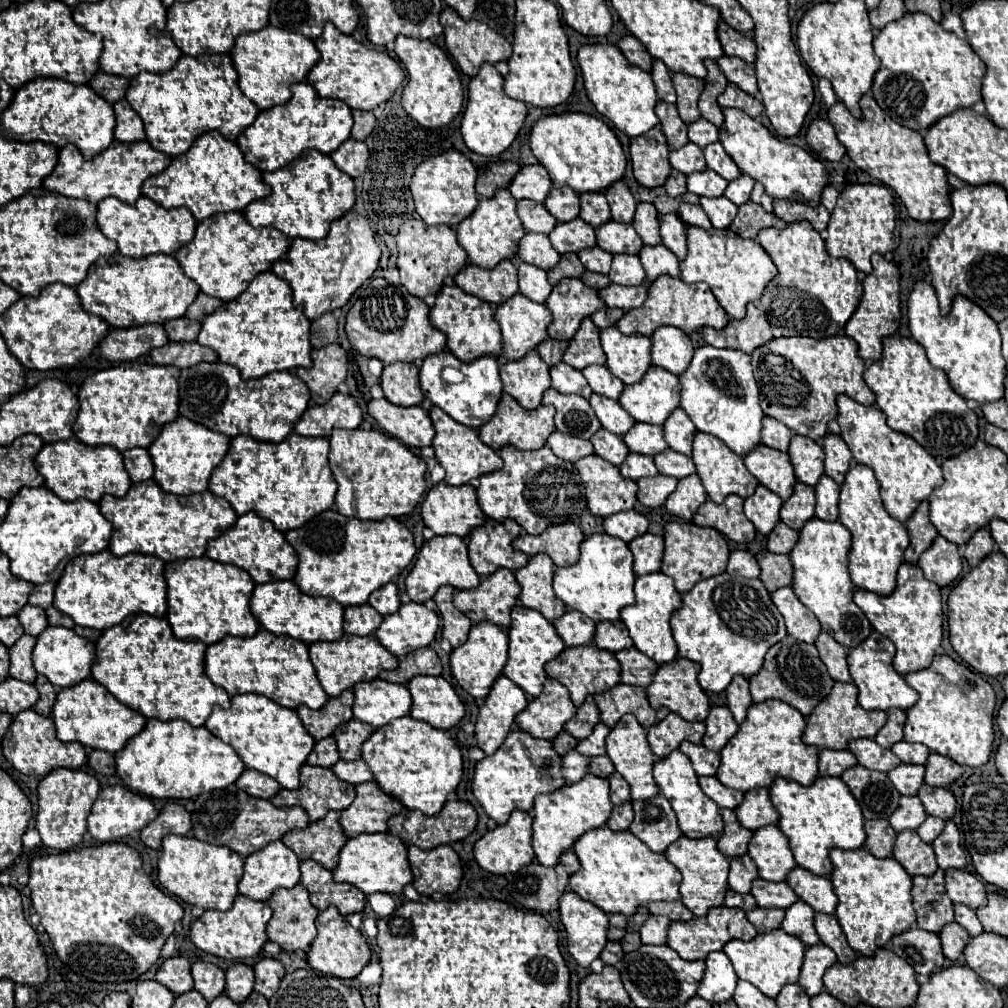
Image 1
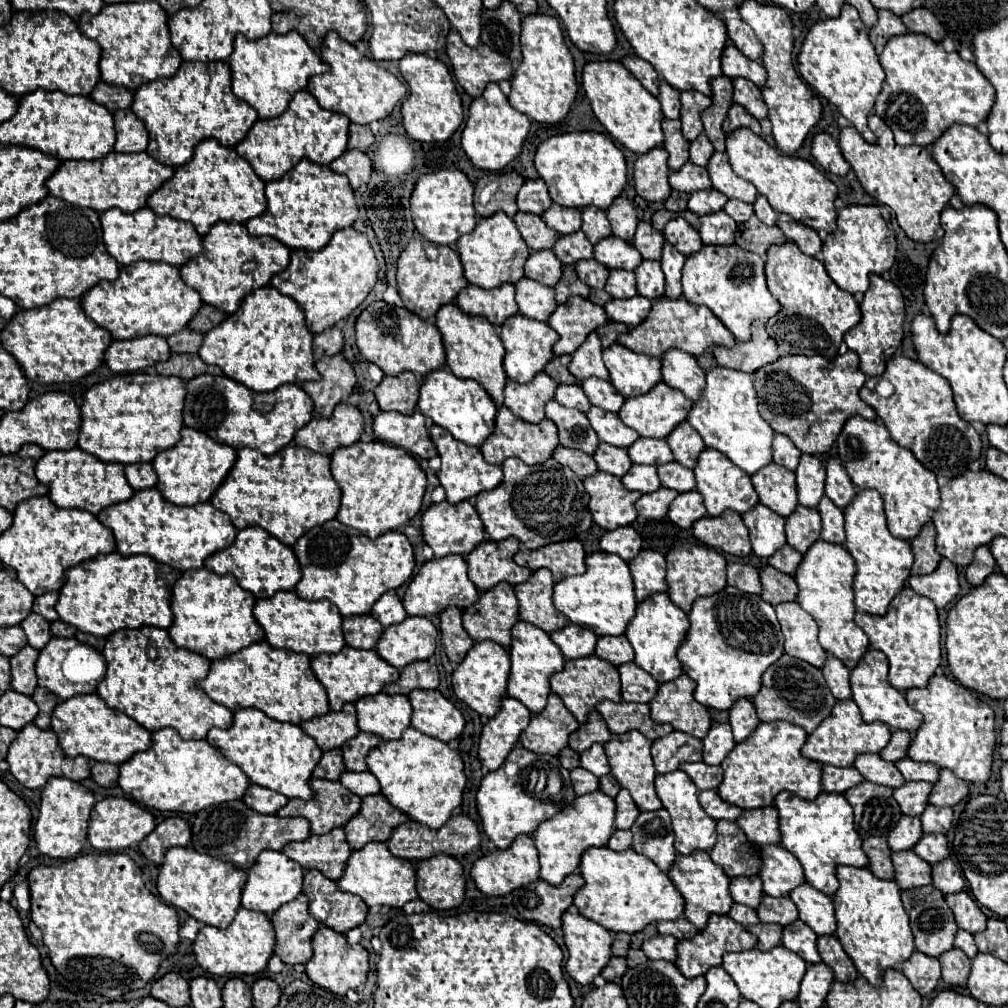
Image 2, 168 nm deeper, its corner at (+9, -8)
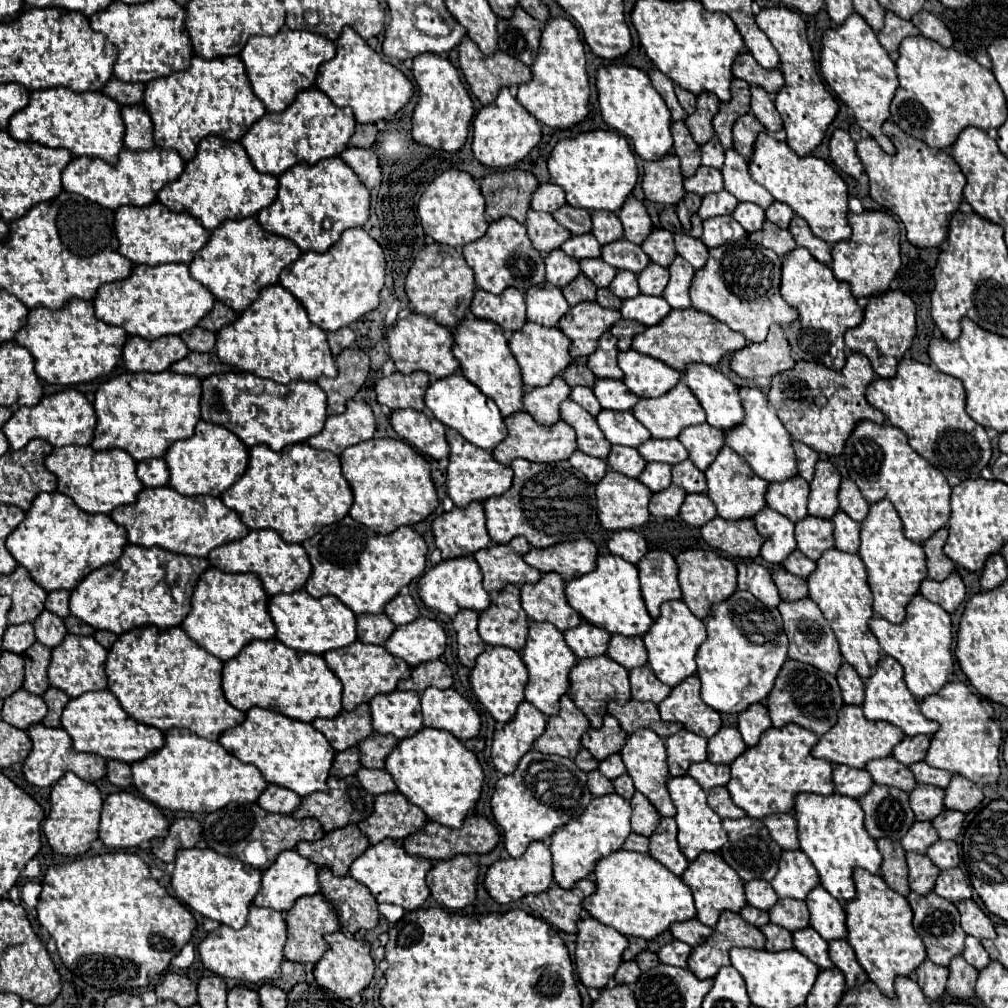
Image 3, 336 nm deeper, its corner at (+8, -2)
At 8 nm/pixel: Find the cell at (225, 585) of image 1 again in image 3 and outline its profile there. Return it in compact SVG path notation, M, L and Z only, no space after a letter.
M209 567L197 581L191 611L183 619L181 629L205 651L229 661L235 657L247 643L255 639L273 639L275 623L267 613L269 595L263 591L257 575L251 573L223 573L215 567Z

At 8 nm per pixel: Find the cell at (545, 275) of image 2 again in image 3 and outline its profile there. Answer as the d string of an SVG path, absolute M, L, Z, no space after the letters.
M561 249L549 251L543 261L545 261L545 281L557 287L565 287L581 273L579 263L573 257L565 255Z

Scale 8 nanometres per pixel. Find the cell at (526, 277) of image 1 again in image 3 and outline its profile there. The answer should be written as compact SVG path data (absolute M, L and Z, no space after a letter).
M547 281L539 287L529 287L525 293L525 303L527 319L545 327L555 327L557 321L569 311L569 303L565 301L561 289Z

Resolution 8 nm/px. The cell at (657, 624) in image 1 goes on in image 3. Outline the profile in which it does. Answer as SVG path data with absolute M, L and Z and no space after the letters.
M673 599L661 605L661 615L653 619L649 631L643 635L643 643L647 647L647 663L655 671L657 679L669 687L675 687L681 679L693 675L695 667L695 651L699 643L707 637L705 623L697 619L681 599Z

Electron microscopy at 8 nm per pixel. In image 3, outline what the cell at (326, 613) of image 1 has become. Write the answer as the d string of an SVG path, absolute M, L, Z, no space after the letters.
M305 589L295 593L279 593L269 599L267 611L277 627L277 639L291 649L323 655L325 651L341 649L357 641L355 615L351 615L351 609L335 597L313 599Z

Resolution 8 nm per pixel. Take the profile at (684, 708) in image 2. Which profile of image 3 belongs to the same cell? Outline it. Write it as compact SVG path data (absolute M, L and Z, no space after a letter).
M697 675L683 679L671 689L671 695L659 703L659 713L663 721L677 721L695 735L709 739L721 729L721 717L701 701L699 687Z

